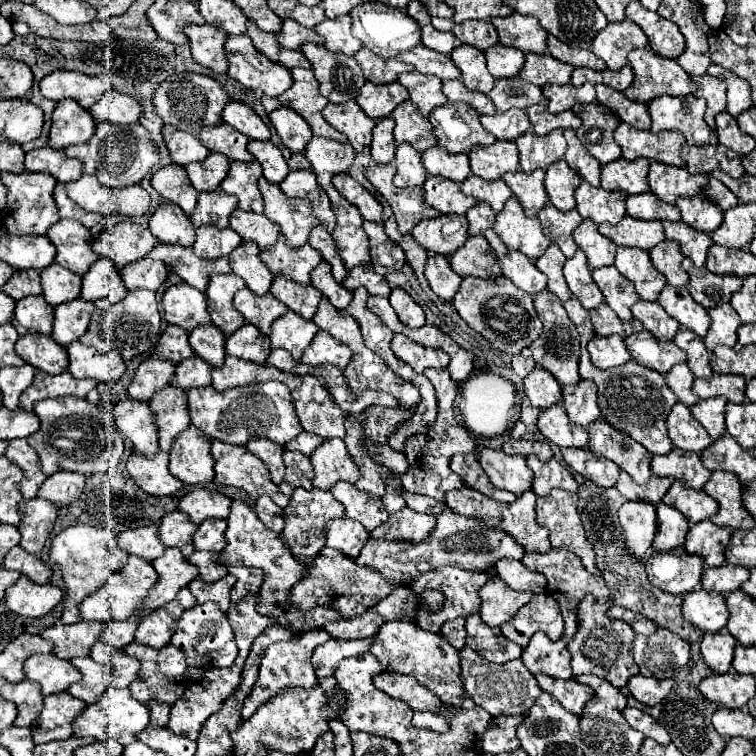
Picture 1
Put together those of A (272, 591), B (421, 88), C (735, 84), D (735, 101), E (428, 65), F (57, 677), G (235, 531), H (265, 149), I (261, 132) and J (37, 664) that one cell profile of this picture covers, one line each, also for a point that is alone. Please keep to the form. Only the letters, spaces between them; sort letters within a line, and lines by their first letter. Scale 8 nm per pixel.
A G
B
C D
E
F J
H
I

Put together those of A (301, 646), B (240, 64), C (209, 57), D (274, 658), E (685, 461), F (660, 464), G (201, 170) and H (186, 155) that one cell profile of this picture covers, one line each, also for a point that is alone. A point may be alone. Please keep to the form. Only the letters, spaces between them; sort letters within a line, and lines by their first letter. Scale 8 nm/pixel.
A D
B
C
E F
G
H

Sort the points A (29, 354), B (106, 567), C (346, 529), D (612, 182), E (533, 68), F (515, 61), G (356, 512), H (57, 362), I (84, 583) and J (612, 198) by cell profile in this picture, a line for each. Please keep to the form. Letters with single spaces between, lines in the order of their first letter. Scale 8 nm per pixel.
A H
B I
C
D
E
F
G
J

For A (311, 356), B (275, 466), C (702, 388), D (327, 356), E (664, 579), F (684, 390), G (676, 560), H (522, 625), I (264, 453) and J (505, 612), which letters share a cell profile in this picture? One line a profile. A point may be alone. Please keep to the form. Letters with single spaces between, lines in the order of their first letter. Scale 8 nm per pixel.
A D
B I
C
E G
F
H
J

